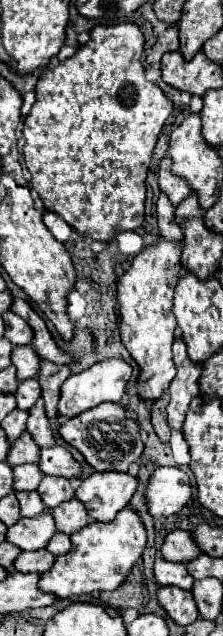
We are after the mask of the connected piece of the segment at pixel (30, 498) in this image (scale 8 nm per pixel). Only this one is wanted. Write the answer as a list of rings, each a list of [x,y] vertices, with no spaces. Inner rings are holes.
[[[22,491],[22,493],[16,493],[16,497],[20,503],[20,517],[36,517],[46,509],[38,499],[36,491]]]

